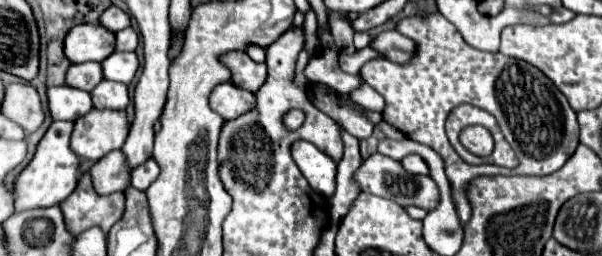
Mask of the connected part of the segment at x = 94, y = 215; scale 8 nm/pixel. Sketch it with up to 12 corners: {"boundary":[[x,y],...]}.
{"boundary":[[91,174],[59,204],[67,230],[105,234],[123,216],[125,194],[95,194]]}

